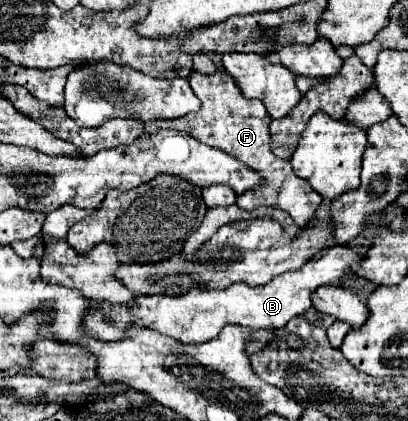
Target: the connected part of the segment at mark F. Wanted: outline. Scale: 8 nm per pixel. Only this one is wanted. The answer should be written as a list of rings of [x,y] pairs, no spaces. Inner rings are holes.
[[[225,70],[215,72],[211,76],[201,74],[201,72],[191,72],[187,78],[189,78],[189,84],[191,84],[195,96],[203,104],[201,110],[195,114],[187,114],[183,118],[175,118],[175,120],[145,122],[145,132],[157,132],[161,128],[173,128],[179,132],[185,130],[195,140],[199,140],[207,146],[219,148],[219,150],[235,156],[237,160],[245,162],[249,168],[257,170],[265,178],[267,184],[253,190],[253,192],[245,192],[243,196],[237,196],[237,206],[243,210],[255,210],[259,206],[273,206],[273,208],[287,212],[299,228],[305,228],[313,220],[315,210],[319,208],[323,198],[303,178],[293,174],[289,160],[277,158],[271,152],[271,148],[269,148],[271,116],[267,116],[263,102],[261,100],[247,100]]]

